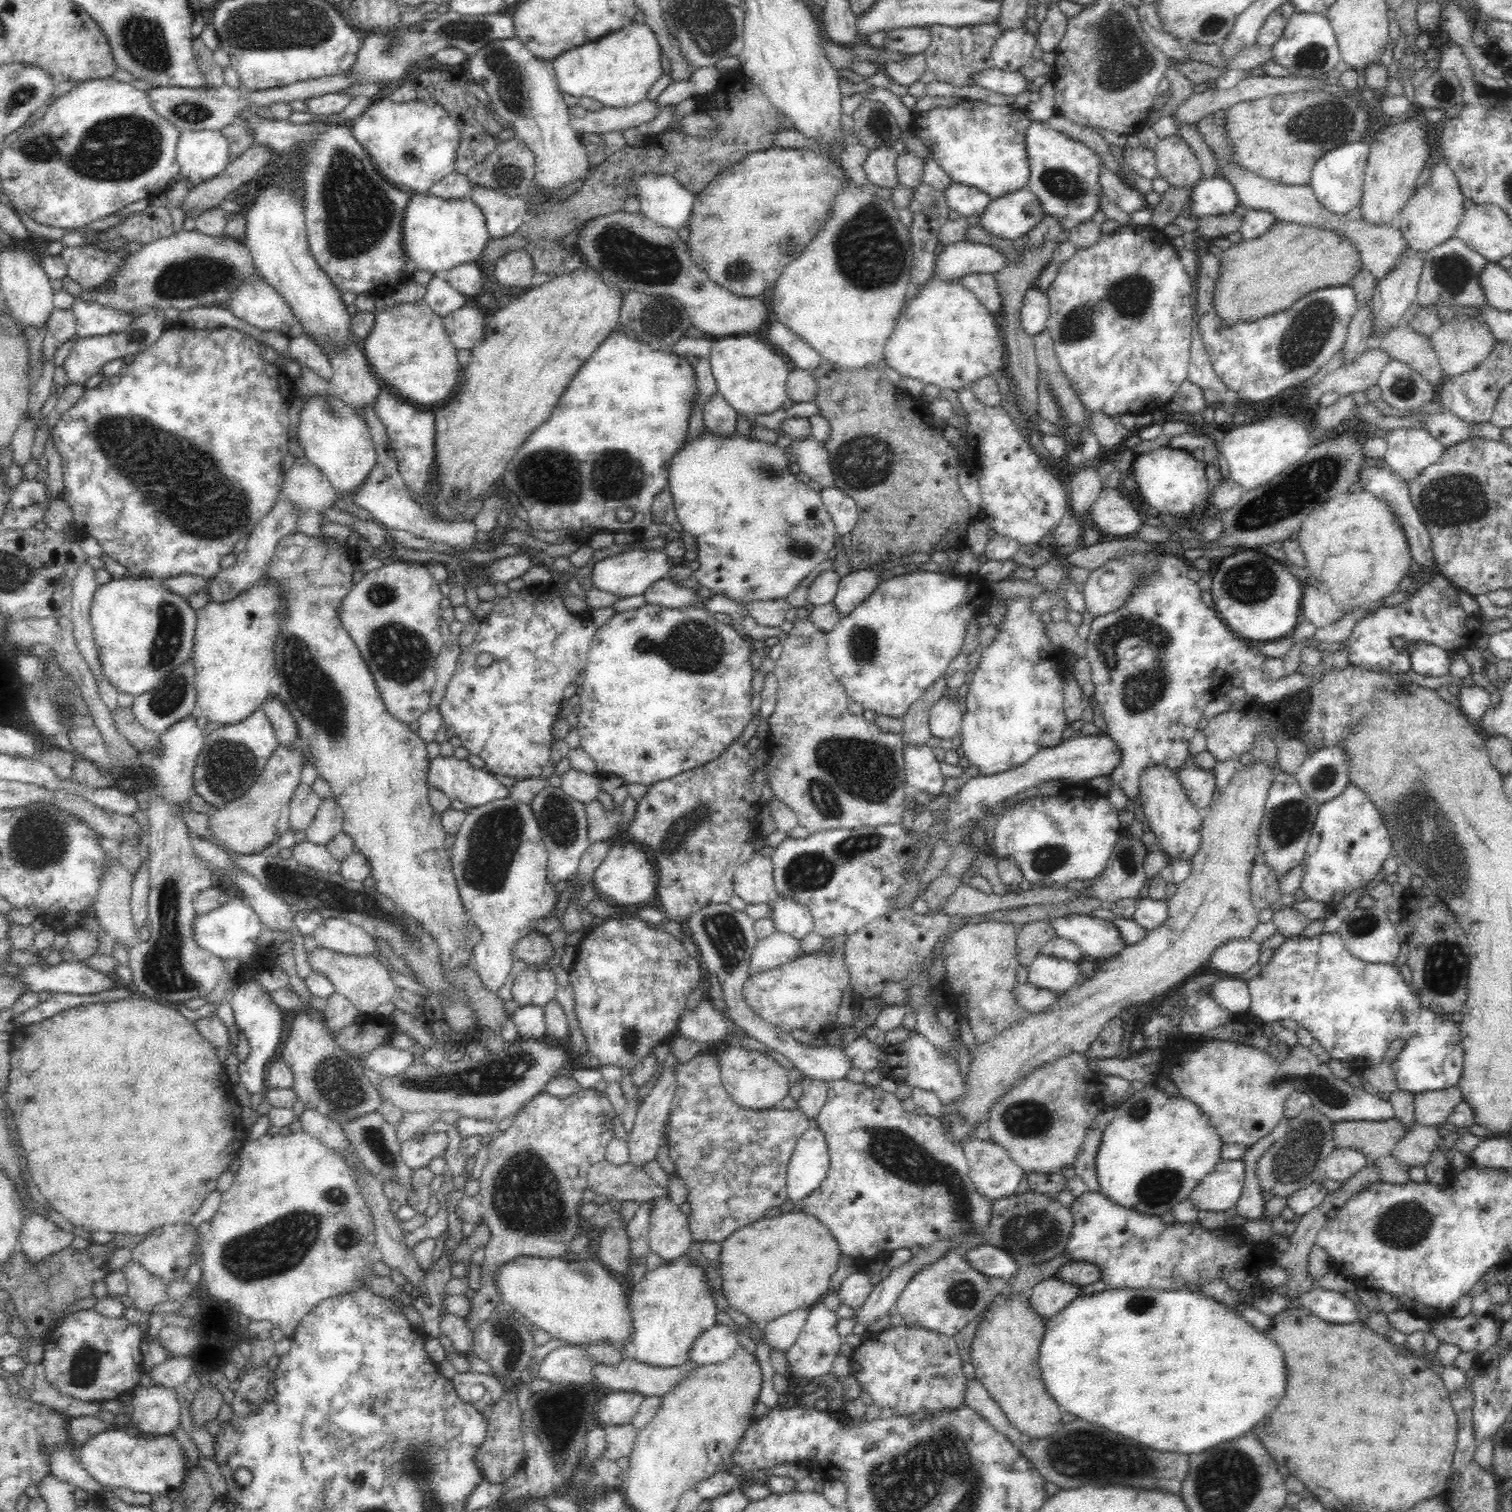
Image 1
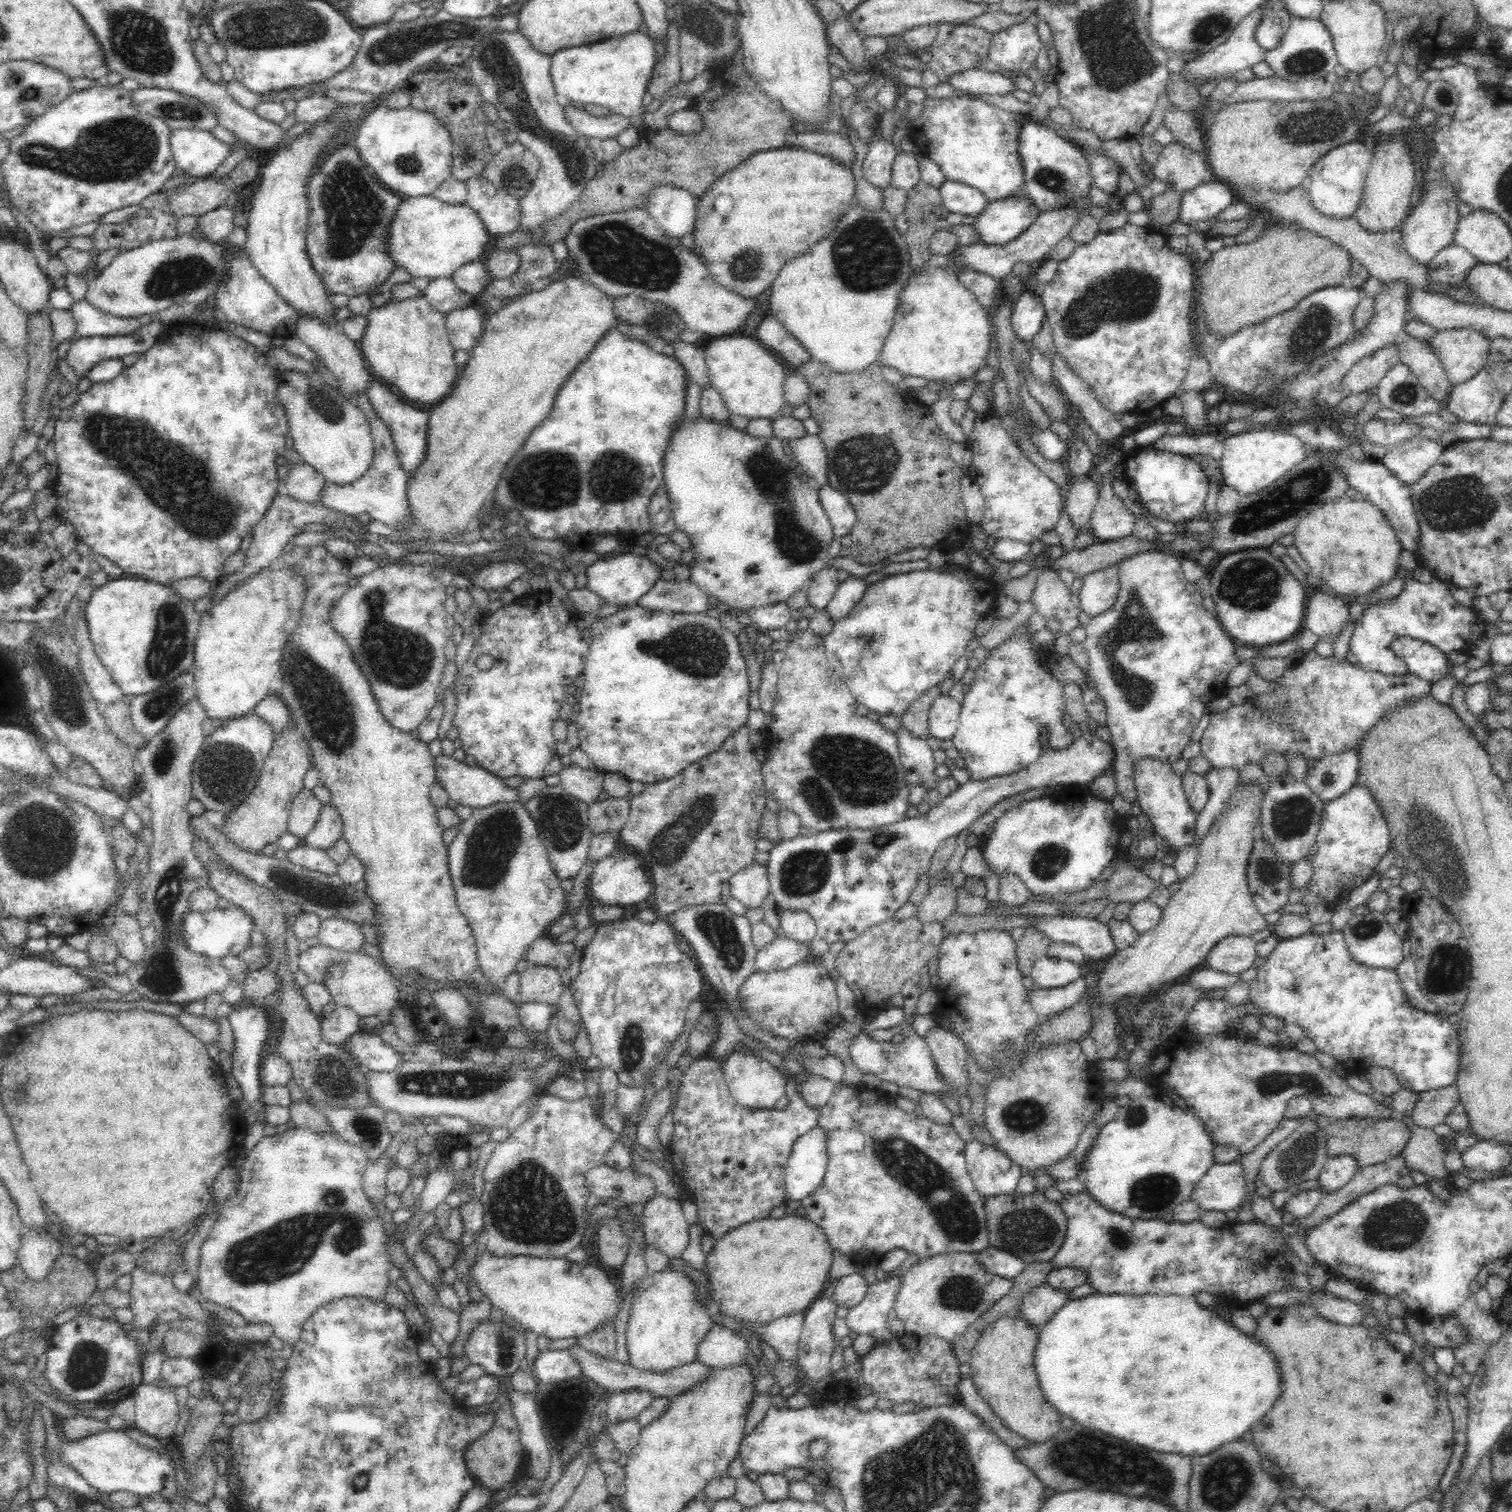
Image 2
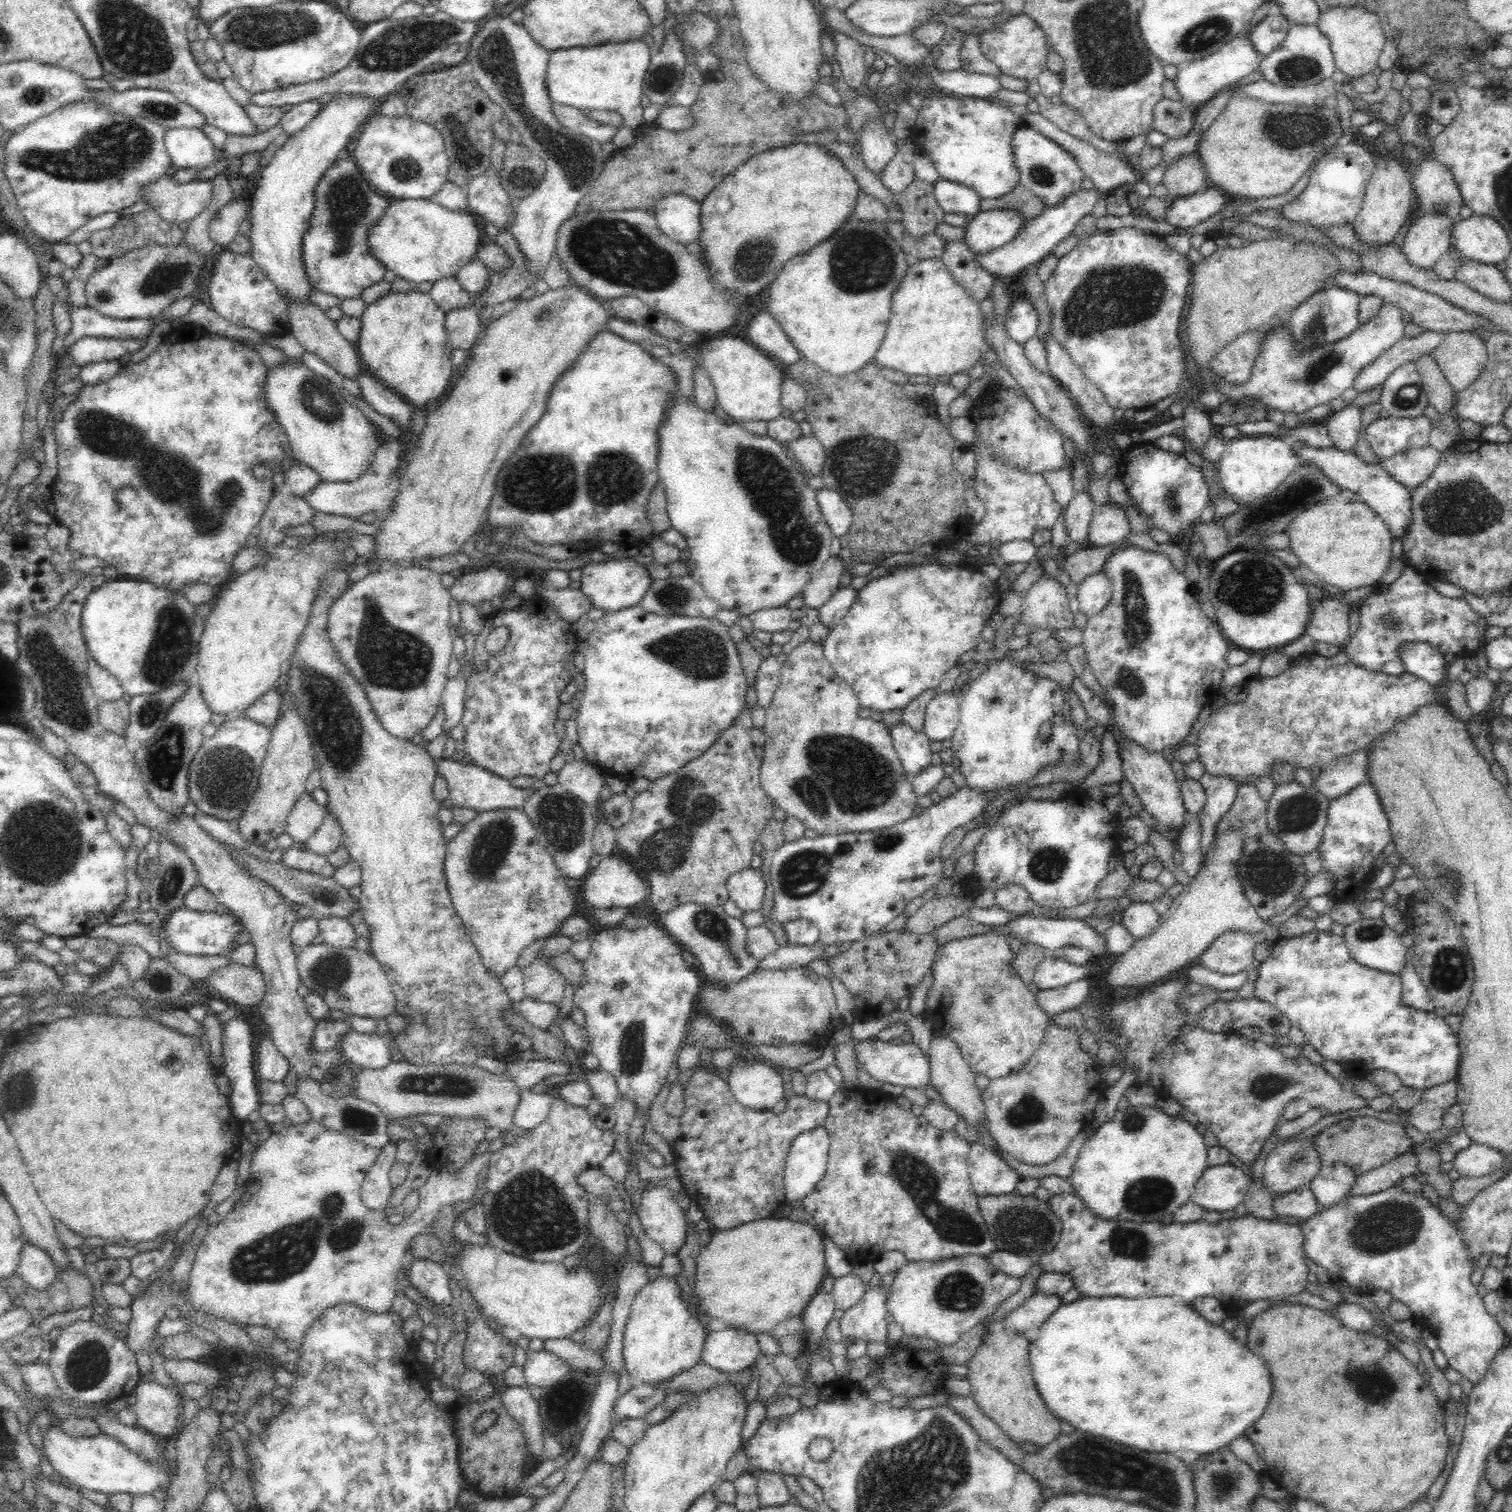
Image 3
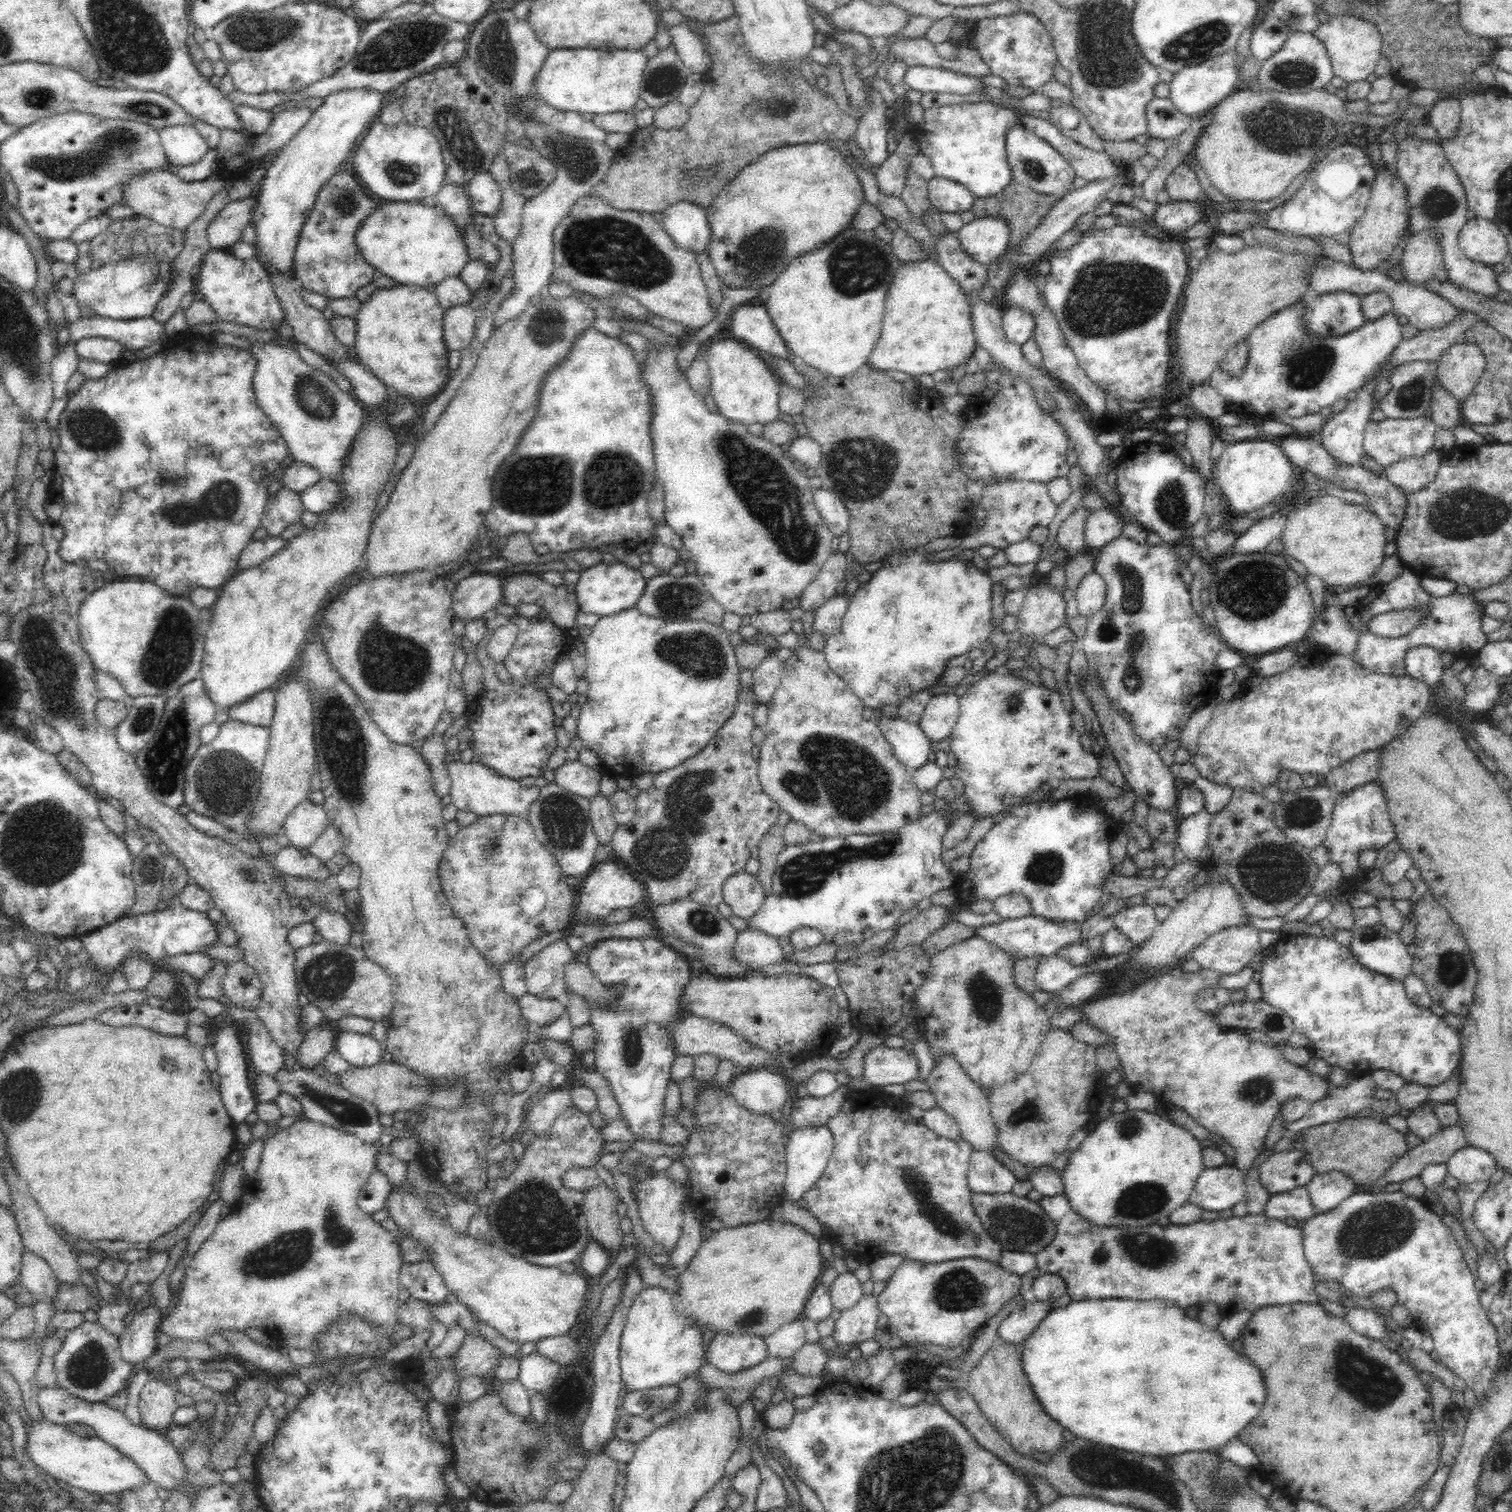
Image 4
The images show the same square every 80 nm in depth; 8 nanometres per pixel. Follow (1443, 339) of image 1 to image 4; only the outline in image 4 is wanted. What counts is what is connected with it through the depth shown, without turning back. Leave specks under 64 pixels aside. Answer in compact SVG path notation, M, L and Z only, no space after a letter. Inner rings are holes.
M1460 341L1437 359L1437 384L1462 404L1478 384L1485 364L1478 345Z

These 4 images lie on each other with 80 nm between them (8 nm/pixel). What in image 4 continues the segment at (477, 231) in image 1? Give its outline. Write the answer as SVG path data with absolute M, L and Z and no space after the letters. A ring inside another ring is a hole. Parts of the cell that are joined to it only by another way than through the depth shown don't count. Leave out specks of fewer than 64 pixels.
M420 201L382 202L360 220L354 236L356 251L377 274L401 284L429 287L449 276L459 276L471 259L458 224L439 207Z

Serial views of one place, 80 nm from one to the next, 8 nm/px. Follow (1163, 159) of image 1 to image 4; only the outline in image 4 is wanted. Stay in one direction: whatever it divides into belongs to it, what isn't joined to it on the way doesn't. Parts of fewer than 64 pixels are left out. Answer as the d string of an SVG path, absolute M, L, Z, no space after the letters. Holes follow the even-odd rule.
M1178 166L1166 179L1165 188L1169 200L1178 202L1201 203L1204 201L1202 187L1196 179L1196 174L1189 166Z

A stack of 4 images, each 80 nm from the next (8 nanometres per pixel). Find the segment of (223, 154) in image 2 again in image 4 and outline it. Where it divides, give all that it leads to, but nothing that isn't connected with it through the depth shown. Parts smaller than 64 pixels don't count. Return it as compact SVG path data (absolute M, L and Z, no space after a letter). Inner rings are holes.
M174 124L158 129L160 143L171 168L198 163L209 150L208 143L191 124Z

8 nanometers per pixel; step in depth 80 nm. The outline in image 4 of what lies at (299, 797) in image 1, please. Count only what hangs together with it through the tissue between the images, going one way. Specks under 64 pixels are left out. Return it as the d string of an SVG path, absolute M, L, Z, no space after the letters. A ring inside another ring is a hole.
M307 798L286 817L282 832L288 837L290 845L308 851L330 824L327 812L322 806Z

